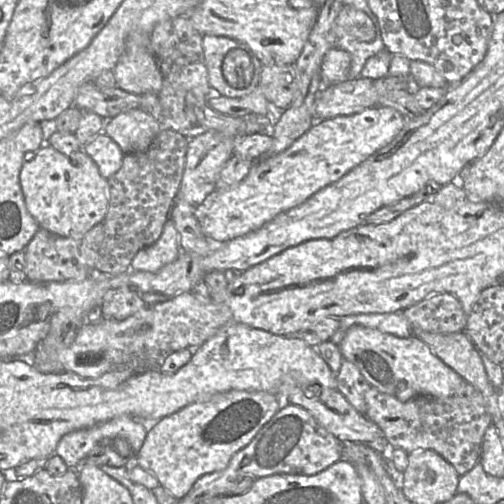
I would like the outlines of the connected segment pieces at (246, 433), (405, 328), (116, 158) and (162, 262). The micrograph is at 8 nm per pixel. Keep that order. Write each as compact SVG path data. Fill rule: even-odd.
M231 390L208 401L194 403L150 425L143 446L133 456L134 463L154 475L159 484L177 500L183 499L202 476L225 469L231 458L247 446L259 430L282 407L283 400L276 394L263 391Z
M402 311L351 314L343 316L339 320L339 328L329 339L337 346L343 340L347 330L355 325L375 328L381 332L389 333L400 338L407 338L413 335L411 325Z
M105 133L95 136L81 146L81 150L93 159L105 179L110 178L121 168L125 155L117 143Z
M168 220L161 236L153 244L137 252L131 262L131 269L144 272L157 272L179 256L179 234L174 223Z

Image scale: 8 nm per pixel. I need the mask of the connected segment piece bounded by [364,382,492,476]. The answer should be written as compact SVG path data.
M467 382L448 398L419 396L405 402L370 387L365 393L365 402L364 416L379 426L387 445L408 454L416 449L433 450L446 459L460 476L479 462L485 431L492 424L481 392Z

